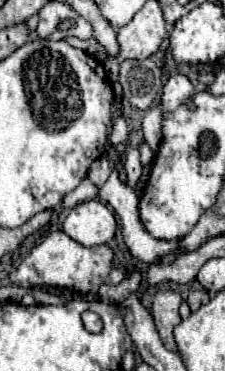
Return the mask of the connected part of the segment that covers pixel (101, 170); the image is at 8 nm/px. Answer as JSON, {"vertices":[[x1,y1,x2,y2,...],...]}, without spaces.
{"vertices":[[98,158,92,166,90,166,90,172,88,172,88,178,96,184,96,186,102,186,110,176,110,164,106,158]]}

